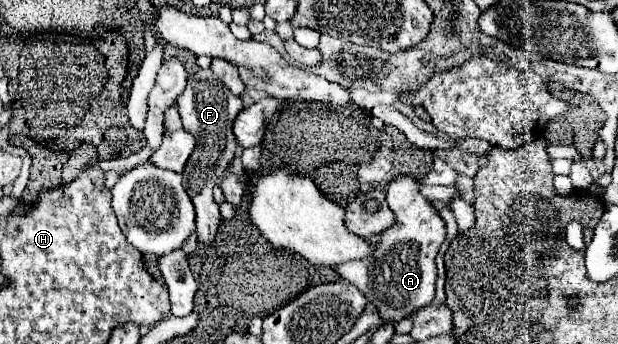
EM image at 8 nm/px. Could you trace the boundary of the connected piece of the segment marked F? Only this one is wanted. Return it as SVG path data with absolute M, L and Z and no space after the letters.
M201 69L189 77L187 87L177 97L175 107L179 109L185 131L191 131L191 135L195 135L195 149L183 169L183 187L187 187L187 195L191 197L195 207L199 243L211 245L221 221L219 205L213 201L211 189L215 187L219 177L223 177L223 173L227 171L227 165L235 157L237 139L233 135L233 121L243 109L243 101L231 95L231 91L227 91L227 87L223 87L223 83L219 83L219 79L211 75L211 69Z

